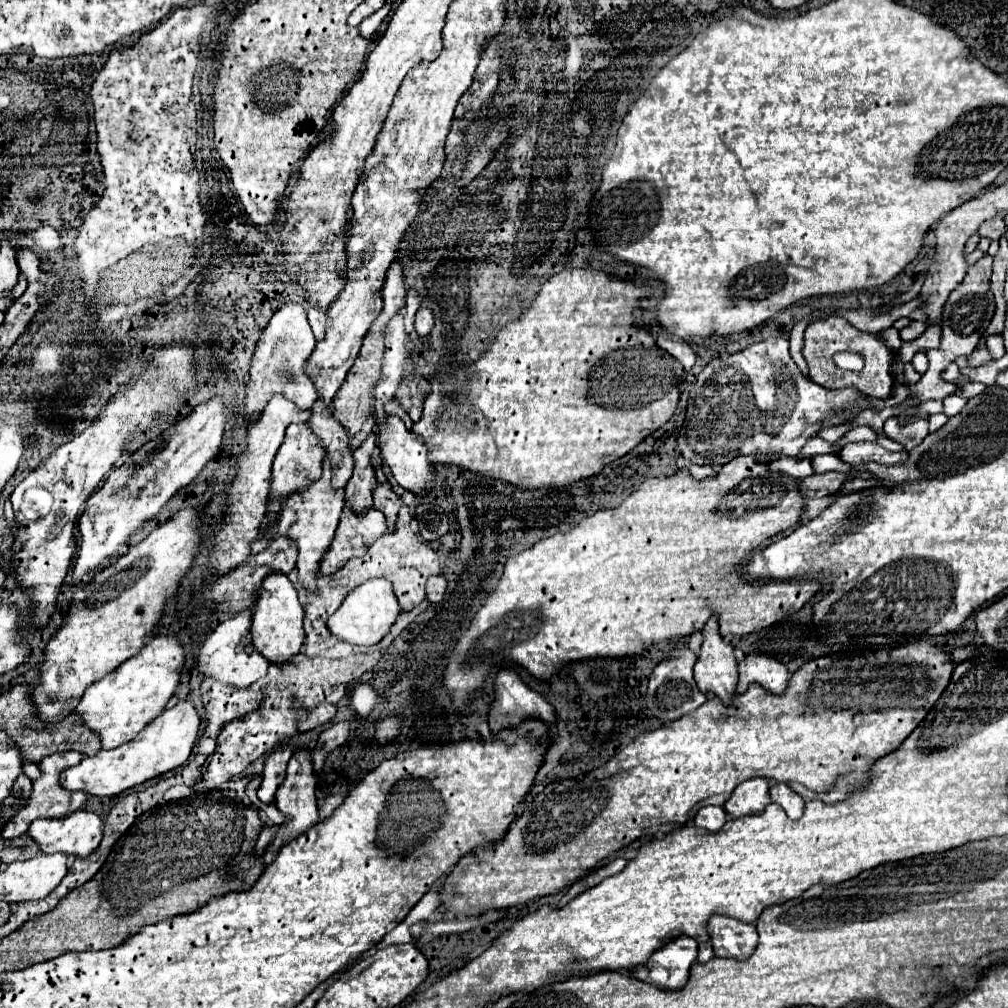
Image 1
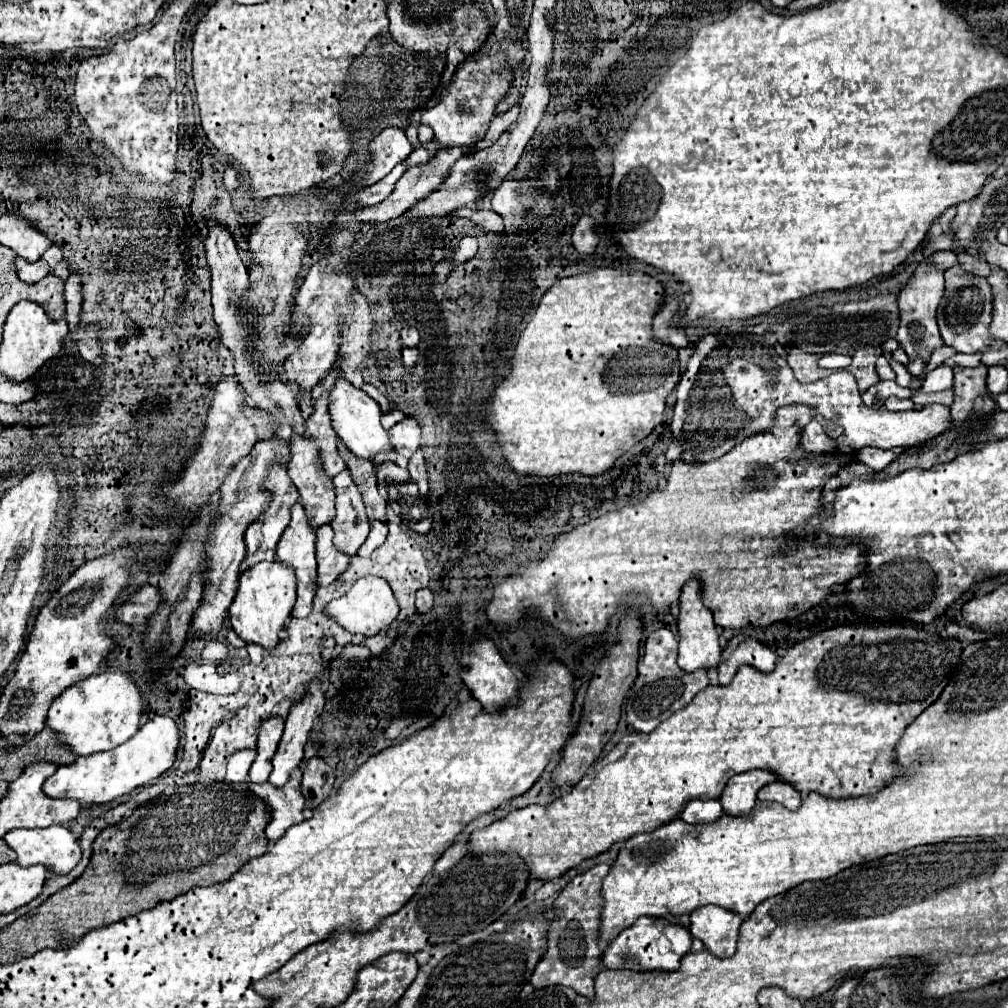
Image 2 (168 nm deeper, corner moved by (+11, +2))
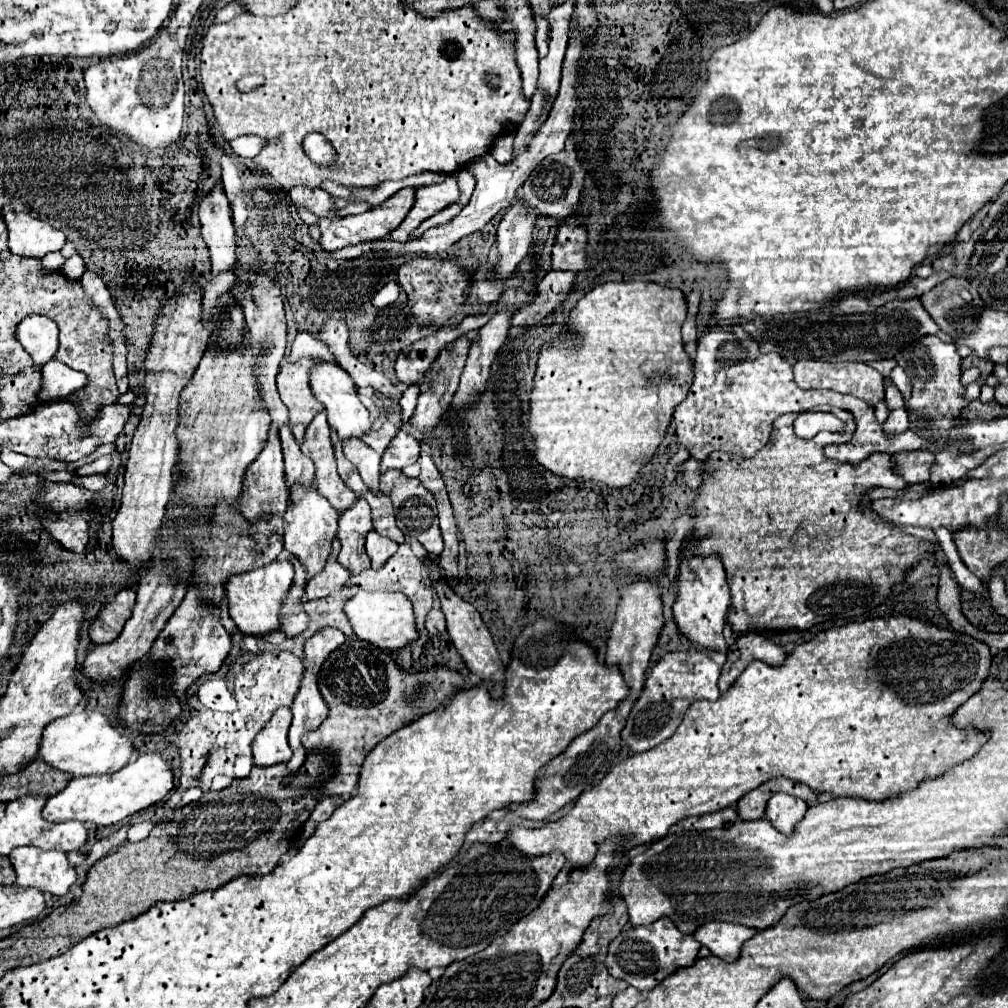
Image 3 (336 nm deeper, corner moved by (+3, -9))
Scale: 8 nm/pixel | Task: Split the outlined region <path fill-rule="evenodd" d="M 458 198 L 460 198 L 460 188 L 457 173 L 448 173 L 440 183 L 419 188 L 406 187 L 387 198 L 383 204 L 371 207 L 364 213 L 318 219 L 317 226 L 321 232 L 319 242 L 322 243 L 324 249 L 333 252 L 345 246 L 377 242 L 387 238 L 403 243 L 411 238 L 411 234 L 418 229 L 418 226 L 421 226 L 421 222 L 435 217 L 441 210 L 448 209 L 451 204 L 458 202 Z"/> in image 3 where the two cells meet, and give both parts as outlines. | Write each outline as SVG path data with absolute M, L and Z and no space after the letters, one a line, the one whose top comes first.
M448 173L440 183L422 186L416 190L416 201L410 213L400 226L396 228L389 239L396 242L406 242L411 234L421 226L427 218L435 217L441 210L448 209L460 198L459 179L457 173Z
M406 187L390 198L387 198L383 204L371 207L368 211L356 215L349 215L337 218L318 219L317 226L321 232L319 242L327 251L340 250L345 246L360 245L363 243L377 242L389 237L404 218L410 213L411 208L415 205L417 187Z

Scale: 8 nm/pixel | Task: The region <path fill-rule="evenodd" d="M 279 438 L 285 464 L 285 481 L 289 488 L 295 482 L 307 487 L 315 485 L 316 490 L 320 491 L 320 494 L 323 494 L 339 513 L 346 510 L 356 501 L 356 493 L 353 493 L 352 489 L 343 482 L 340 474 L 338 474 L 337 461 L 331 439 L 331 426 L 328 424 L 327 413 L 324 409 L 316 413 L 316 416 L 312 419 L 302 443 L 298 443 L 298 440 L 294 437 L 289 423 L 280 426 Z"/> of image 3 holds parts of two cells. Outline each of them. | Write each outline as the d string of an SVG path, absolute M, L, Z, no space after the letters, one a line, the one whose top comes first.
M324 409L316 413L301 443L305 456L314 461L315 487L328 502L341 513L356 501L356 493L343 482L338 474L335 451L331 439L331 426Z
M289 423L279 428L279 438L283 451L287 486L292 487L295 482L310 487L315 483L314 461L304 455L301 443L294 437Z

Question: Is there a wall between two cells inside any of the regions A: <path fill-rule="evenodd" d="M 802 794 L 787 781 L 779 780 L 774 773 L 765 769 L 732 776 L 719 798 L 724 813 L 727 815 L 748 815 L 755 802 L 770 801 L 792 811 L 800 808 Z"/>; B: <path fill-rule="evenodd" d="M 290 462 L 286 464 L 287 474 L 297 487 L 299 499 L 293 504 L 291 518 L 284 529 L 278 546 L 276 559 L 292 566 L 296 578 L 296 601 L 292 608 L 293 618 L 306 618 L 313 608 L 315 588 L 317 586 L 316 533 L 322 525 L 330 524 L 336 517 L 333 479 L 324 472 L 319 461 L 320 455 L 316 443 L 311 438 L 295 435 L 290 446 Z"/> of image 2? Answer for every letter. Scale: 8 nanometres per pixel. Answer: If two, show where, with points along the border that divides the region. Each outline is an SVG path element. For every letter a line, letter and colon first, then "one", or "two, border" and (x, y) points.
A: two, border (778, 780), (766, 784), (756, 794), (757, 799)
B: two, border (298, 502), (306, 513), (307, 521), (316, 530)

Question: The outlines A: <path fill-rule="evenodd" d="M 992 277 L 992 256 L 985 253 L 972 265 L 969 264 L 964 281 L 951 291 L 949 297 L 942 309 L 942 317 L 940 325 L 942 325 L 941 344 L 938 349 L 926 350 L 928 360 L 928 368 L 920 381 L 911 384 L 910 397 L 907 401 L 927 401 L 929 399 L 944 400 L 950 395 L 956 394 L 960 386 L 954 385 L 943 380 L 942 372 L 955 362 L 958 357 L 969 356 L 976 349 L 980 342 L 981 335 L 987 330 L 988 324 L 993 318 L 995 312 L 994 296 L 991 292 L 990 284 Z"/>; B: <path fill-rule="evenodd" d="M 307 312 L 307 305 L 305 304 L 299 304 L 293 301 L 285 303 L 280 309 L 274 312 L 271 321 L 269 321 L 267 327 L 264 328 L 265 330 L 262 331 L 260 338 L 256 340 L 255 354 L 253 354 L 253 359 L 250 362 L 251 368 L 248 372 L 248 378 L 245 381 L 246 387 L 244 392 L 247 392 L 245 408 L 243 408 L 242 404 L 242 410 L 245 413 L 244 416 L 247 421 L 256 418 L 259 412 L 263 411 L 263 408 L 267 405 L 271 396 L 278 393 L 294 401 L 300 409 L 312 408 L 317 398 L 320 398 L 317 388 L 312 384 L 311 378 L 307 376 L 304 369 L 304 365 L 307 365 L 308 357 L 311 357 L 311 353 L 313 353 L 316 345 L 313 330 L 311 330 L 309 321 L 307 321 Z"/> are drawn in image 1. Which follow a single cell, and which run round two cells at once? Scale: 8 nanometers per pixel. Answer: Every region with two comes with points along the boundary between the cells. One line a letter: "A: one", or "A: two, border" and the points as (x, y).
A: one
B: one

